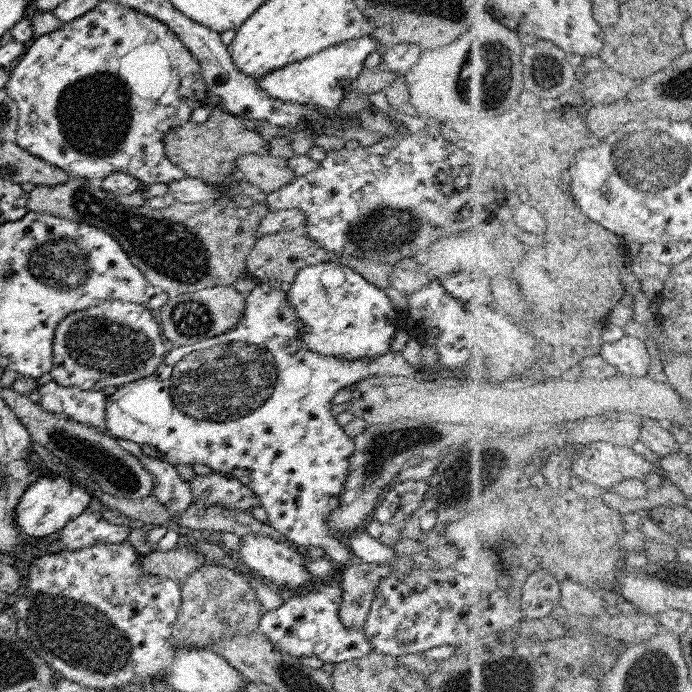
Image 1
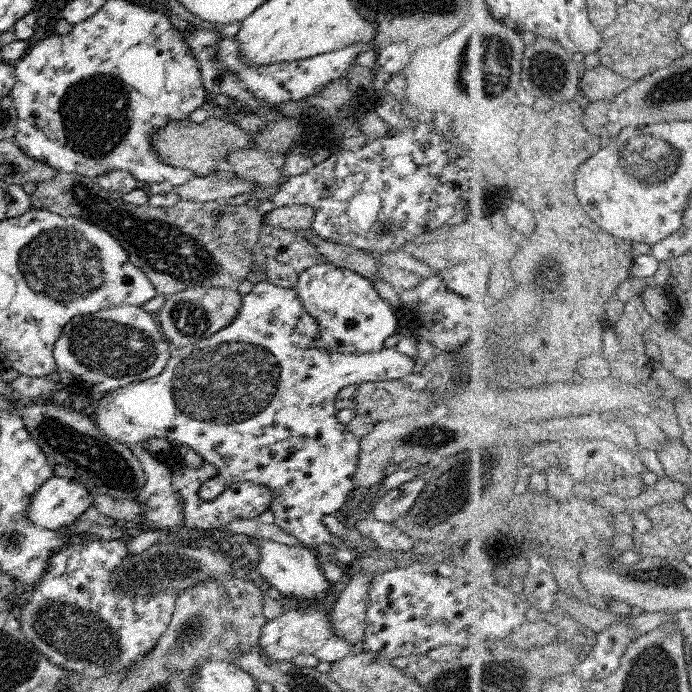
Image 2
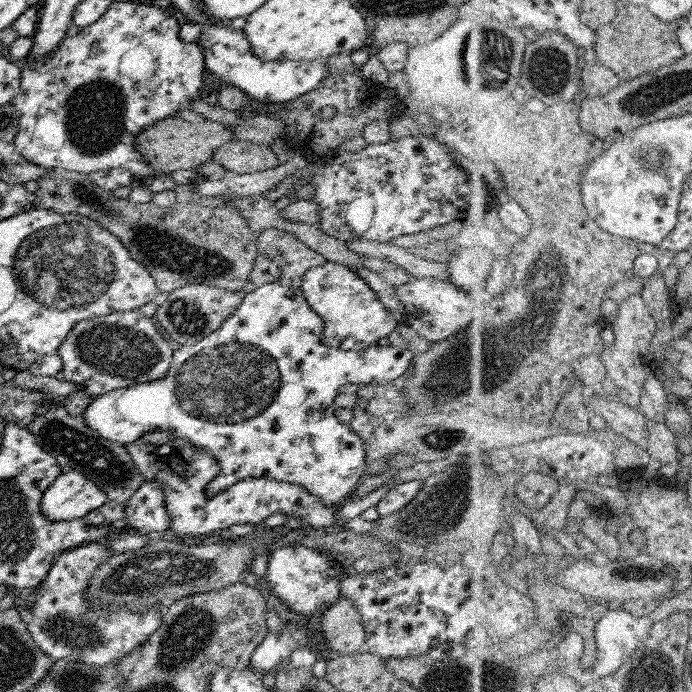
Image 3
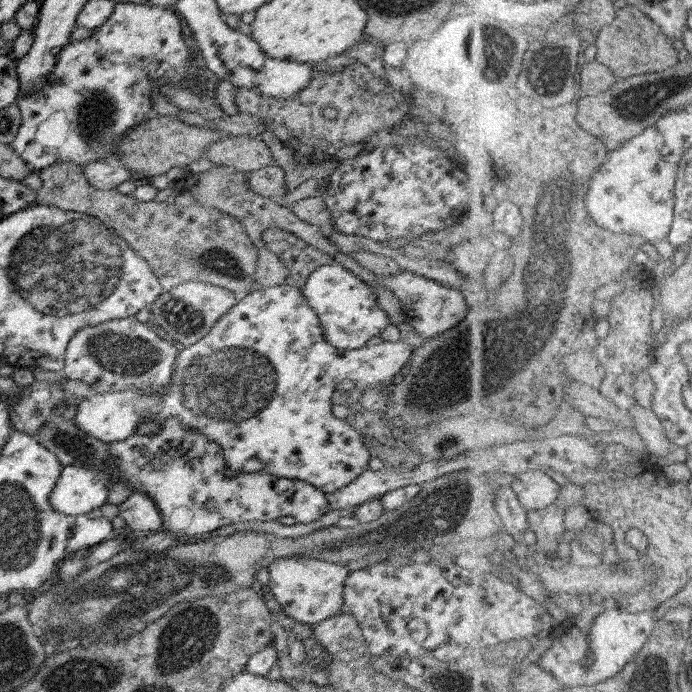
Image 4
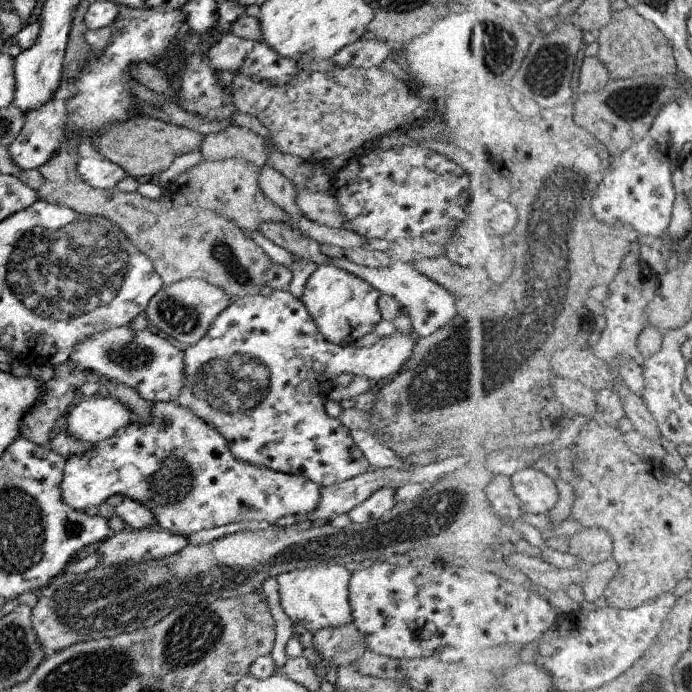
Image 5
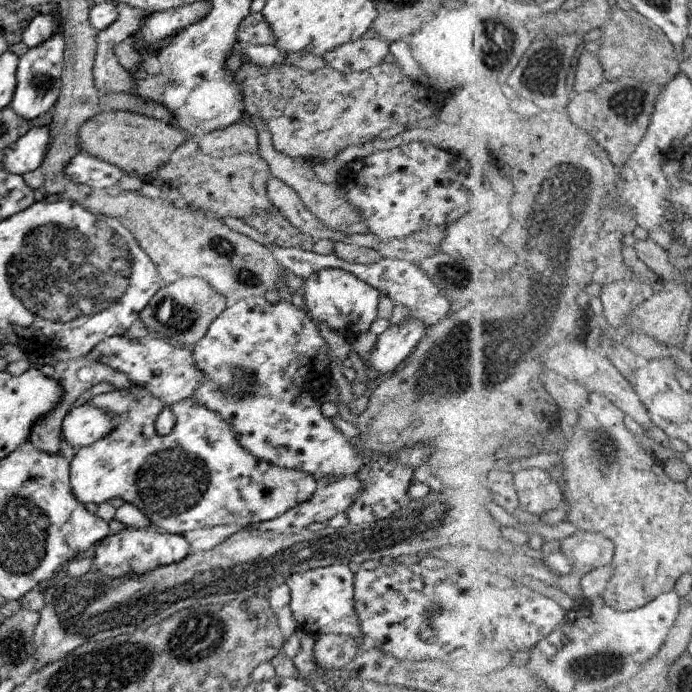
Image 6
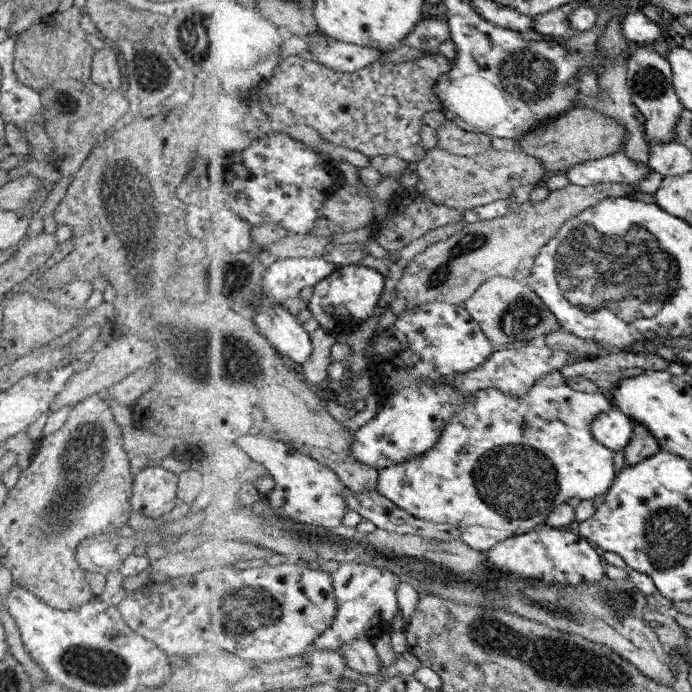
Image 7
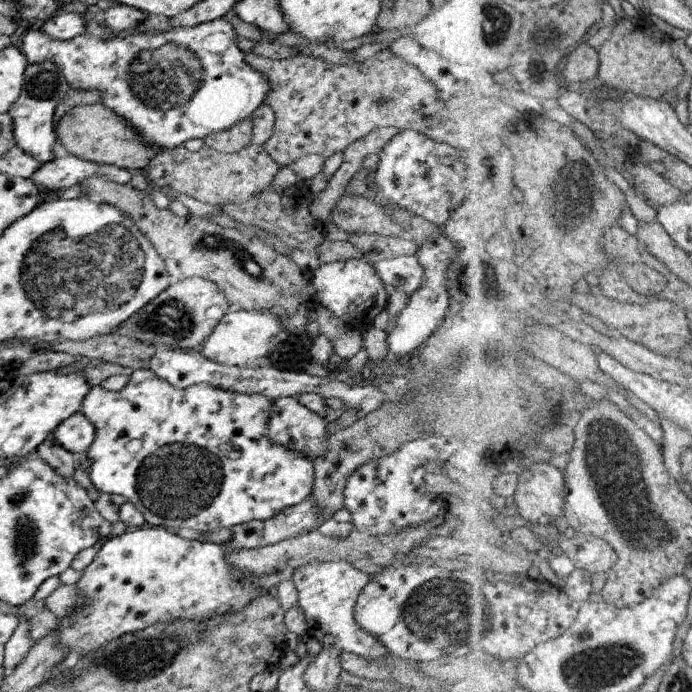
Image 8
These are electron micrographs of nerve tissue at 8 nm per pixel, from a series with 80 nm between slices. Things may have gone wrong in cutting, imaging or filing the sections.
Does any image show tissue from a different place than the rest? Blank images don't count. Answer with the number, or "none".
none

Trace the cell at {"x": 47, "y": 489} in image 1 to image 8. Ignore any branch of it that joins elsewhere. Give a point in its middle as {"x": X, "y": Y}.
{"x": 198, "y": 458}

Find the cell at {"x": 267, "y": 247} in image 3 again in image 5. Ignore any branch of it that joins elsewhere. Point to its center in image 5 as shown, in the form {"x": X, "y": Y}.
{"x": 284, "y": 235}

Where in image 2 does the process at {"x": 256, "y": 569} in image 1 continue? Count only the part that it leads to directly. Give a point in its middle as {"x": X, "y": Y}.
{"x": 293, "y": 571}

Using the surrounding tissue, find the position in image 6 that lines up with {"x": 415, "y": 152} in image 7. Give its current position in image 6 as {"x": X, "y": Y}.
{"x": 276, "y": 152}

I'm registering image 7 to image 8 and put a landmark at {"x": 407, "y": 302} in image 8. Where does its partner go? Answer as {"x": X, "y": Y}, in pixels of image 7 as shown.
{"x": 284, "y": 302}

